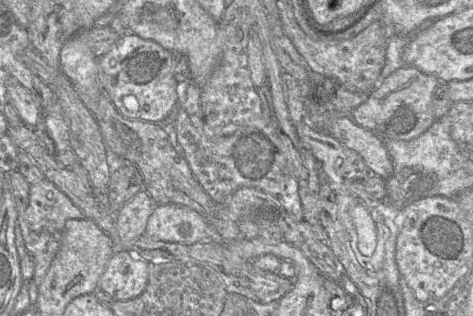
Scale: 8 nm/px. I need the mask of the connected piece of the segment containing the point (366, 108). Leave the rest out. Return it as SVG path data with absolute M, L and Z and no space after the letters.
M404 65L381 79L367 99L352 110L350 116L383 140L408 141L419 137L434 123L432 97L440 81L433 75Z

